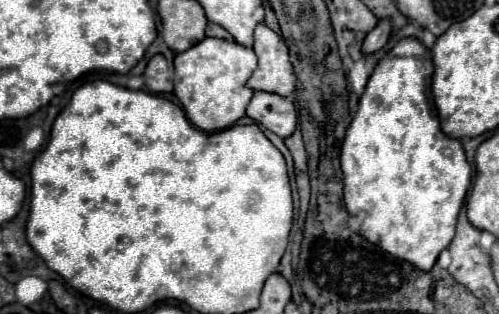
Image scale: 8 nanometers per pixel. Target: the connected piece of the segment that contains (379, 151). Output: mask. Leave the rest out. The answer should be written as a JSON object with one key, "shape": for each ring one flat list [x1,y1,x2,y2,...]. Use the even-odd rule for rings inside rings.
{"shape":[[402,39,376,65,366,91,360,97,358,111,346,129,340,151,344,173,344,205,352,217,360,217,360,233,366,241,386,253,408,261,420,271,430,271,438,255,450,245,456,231,456,219,470,187,472,169,464,157,462,143,442,133,436,109,430,101,428,81,432,75,430,51,418,39]]}

